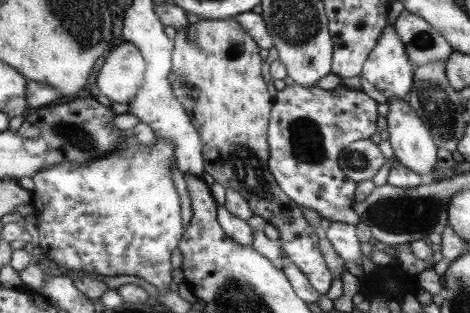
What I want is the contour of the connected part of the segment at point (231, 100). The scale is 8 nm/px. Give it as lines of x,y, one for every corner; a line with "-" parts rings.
235,17
226,19
200,20
196,23
188,24
188,28
178,30
174,36
174,48
172,50
172,72
168,74
170,86
174,97
184,105
188,116
192,119
192,124
196,126
200,136
205,160
205,172
214,177
216,183
220,183
225,189
235,189
242,194
248,202
253,215
260,216
266,223
278,228
281,248
287,257
299,268
299,270
309,279
311,286
320,294
325,294
330,290
332,284
332,274
324,264
324,256
318,250
318,238
312,240
312,226
306,222
302,216
302,210
288,198
287,193
278,188
274,174
268,170
268,142
266,142
266,132
268,132
268,120
271,120
270,110
275,104
274,98
268,92
268,86
262,78
260,66
260,46
248,36
248,32
236,22

